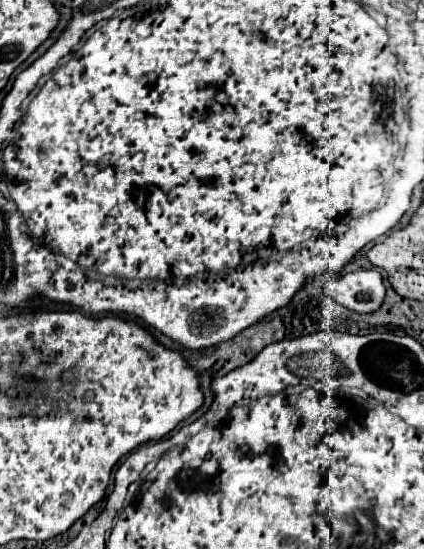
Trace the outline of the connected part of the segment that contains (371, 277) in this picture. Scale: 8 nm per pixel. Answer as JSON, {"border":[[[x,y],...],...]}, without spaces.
{"border":[[[356,270],[340,276],[338,280],[330,280],[324,286],[324,294],[348,310],[358,314],[372,314],[382,306],[386,286],[378,270]]]}

